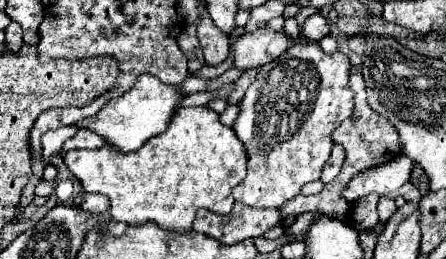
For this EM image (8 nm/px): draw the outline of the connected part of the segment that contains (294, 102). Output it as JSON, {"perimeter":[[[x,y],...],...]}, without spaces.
{"perimeter":[[[297,42],[285,52],[275,66],[263,66],[255,84],[249,86],[239,102],[241,114],[233,124],[235,134],[245,144],[249,154],[247,176],[233,188],[233,198],[255,208],[279,208],[301,192],[301,186],[319,180],[321,168],[327,162],[333,142],[331,132],[353,112],[353,92],[349,88],[351,64],[345,54],[325,54],[317,42]]]}

